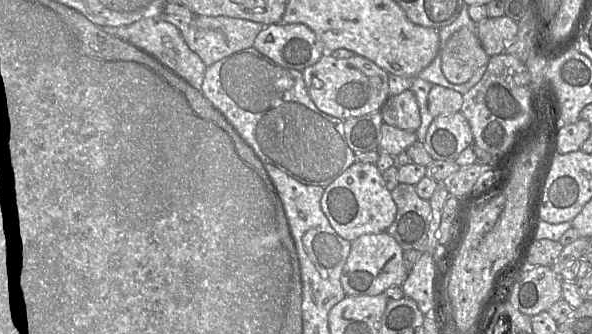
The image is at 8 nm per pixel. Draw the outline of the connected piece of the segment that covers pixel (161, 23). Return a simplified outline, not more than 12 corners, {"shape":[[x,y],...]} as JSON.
{"shape":[[160,17],[126,26],[128,42],[201,90],[207,66]]}

